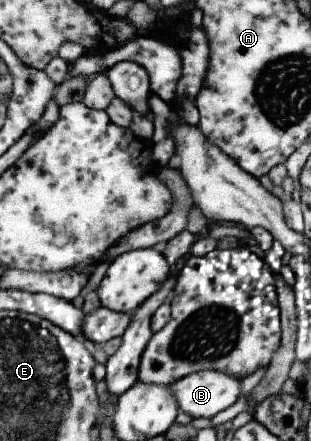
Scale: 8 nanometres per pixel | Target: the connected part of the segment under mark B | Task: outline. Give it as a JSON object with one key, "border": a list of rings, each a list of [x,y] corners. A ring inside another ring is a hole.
{"border":[[[201,370],[170,384],[179,413],[191,418],[213,418],[237,402],[241,380],[217,372]]]}

